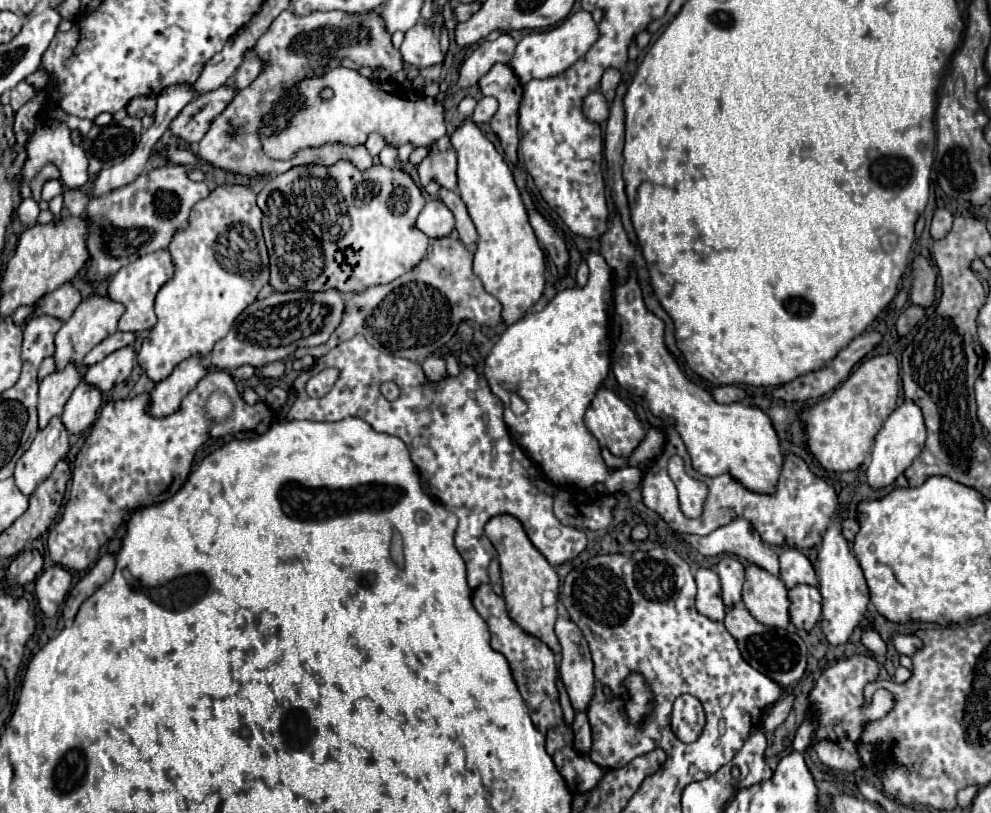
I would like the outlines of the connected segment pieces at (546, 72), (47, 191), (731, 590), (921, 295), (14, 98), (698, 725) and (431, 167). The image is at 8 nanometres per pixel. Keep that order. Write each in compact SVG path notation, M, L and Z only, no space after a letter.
M577 11L553 29L525 35L515 49L515 55L511 59L511 69L515 71L521 83L527 83L531 79L547 79L547 77L559 75L567 67L571 67L579 57L583 57L597 39L599 39L599 29L591 13Z
M47 181L45 185L43 185L43 199L45 201L51 201L55 195L61 195L63 193L63 187L61 187L61 183L59 181Z
M723 557L715 567L721 579L721 597L725 607L735 607L741 603L741 587L745 581L745 565L737 557Z
M917 255L913 259L913 287L911 287L911 303L929 307L935 299L935 271L931 263Z
M21 81L13 91L11 91L11 109L17 113L27 101L37 97L37 89L29 85L27 81Z
M691 695L677 697L677 701L673 705L671 727L681 741L685 741L685 743L695 741L703 731L705 720L703 707L695 697L691 697Z
M435 147L429 149L429 155L419 163L419 177L427 175L425 183L437 181L445 189L457 187L457 155L453 149L439 151Z

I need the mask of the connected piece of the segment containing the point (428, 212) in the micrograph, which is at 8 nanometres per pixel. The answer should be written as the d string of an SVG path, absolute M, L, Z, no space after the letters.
M431 199L425 209L419 213L417 217L417 227L433 239L439 237L447 237L453 227L455 227L455 217L453 213L445 207L445 203L441 199Z

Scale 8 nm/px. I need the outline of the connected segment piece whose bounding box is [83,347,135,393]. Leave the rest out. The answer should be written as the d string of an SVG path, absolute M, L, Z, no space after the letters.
M123 347L111 355L107 355L101 363L87 367L83 381L87 385L99 389L101 393L111 391L117 383L123 383L129 377L129 373L133 369L133 361L135 361L135 349Z

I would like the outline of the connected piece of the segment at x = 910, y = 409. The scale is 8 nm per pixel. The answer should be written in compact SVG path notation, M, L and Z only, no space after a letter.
M905 401L901 407L897 407L889 415L889 419L883 423L883 427L879 429L879 433L875 437L871 461L865 471L869 487L879 491L879 489L885 489L887 485L891 485L921 453L925 437L927 437L927 431L925 431L925 423L923 423L923 413L919 411L919 407L913 401Z

